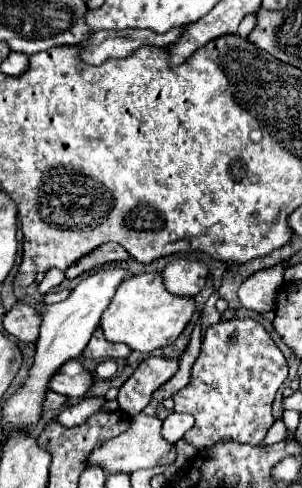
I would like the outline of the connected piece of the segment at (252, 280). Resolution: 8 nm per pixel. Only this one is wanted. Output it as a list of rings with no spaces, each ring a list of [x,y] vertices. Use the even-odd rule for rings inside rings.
[[[280,264],[254,272],[242,282],[238,290],[242,306],[256,312],[274,310],[272,304],[276,302],[276,290],[280,288],[282,282],[284,282],[284,268]]]

